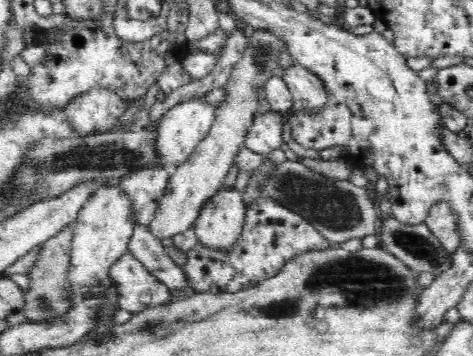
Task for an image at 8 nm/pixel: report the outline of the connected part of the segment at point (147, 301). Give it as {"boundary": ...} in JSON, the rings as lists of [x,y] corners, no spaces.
{"boundary":[[[127,252],[111,268],[110,279],[116,286],[119,302],[117,309],[133,313],[145,307],[157,307],[171,303],[174,300],[170,288],[155,278],[142,262],[139,262],[131,252]]]}

